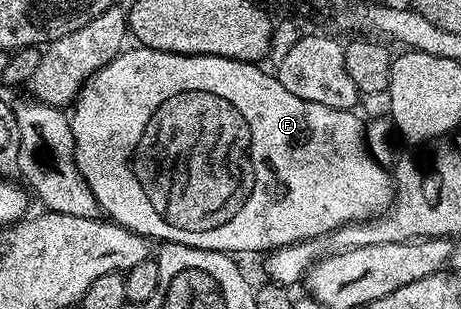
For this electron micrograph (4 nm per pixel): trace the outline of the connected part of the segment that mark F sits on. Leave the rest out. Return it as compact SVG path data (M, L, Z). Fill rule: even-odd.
M129 47L118 57L111 59L111 63L104 65L98 73L94 73L82 85L75 98L71 120L73 154L87 187L91 187L91 195L95 195L98 210L108 220L154 242L210 249L230 255L265 255L274 249L282 249L285 245L294 245L332 229L352 225L355 221L367 221L381 216L393 204L395 182L390 170L385 170L381 166L382 162L366 148L366 126L356 117L356 112L323 107L323 103L307 103L307 99L291 95L291 91L287 91L287 87L283 87L283 83L279 83L272 72L264 73L261 67L257 63L222 57L185 57L181 53Z

